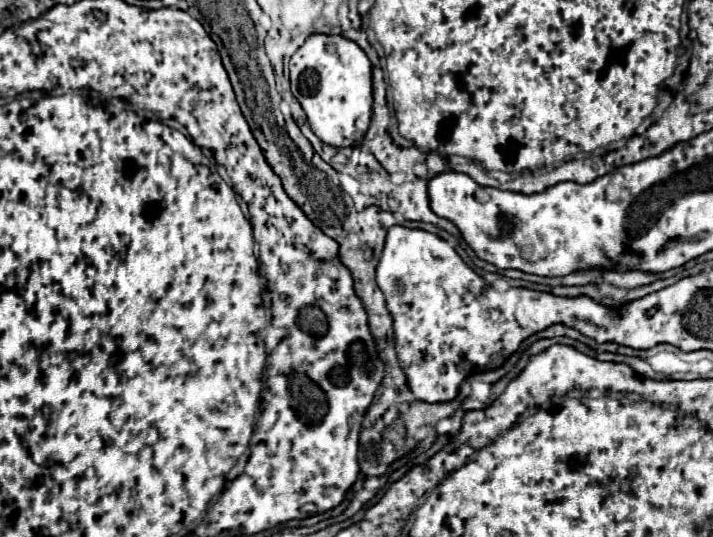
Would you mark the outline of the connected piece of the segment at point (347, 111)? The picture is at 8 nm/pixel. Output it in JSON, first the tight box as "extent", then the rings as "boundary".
{"extent":[291,34,373,148],"boundary":[[[313,34],[293,54],[291,64],[291,92],[303,106],[309,126],[315,136],[335,148],[355,147],[371,122],[373,86],[371,62],[367,54],[343,36]]]}

